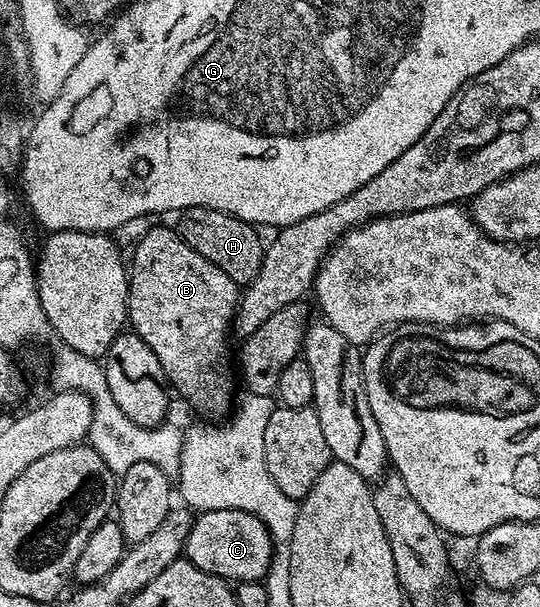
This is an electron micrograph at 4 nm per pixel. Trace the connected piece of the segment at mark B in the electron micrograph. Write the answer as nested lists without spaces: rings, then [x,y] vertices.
[[[158,225],[155,229],[150,229],[138,242],[134,245],[134,258],[128,261],[128,276],[130,278],[130,298],[126,304],[128,314],[128,325],[133,332],[140,335],[140,339],[144,339],[144,343],[148,343],[148,347],[152,347],[152,352],[156,354],[156,359],[160,359],[160,367],[166,373],[167,382],[171,386],[178,388],[178,393],[195,409],[198,413],[203,413],[203,418],[218,419],[221,413],[226,413],[230,409],[230,393],[226,389],[206,389],[209,385],[214,385],[218,381],[218,376],[222,373],[222,368],[226,365],[226,336],[229,338],[232,333],[234,324],[234,313],[238,310],[238,299],[240,296],[240,287],[232,279],[228,279],[228,275],[224,275],[224,271],[220,271],[220,267],[216,267],[216,263],[208,263],[208,259],[204,259],[204,255],[200,255],[196,251],[192,251],[192,247],[188,247],[188,243],[184,243],[184,239],[180,239],[177,228],[170,227],[165,229],[164,226]]]

